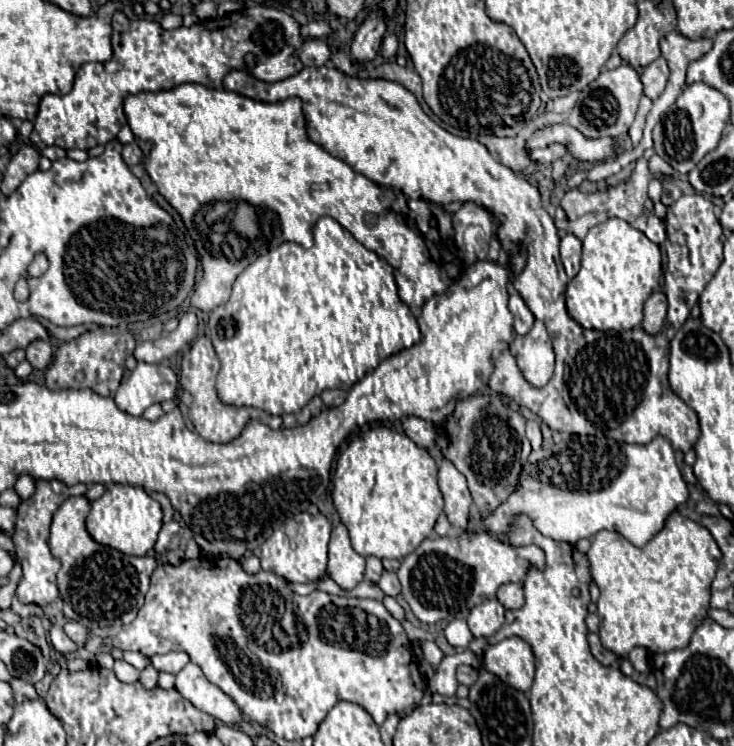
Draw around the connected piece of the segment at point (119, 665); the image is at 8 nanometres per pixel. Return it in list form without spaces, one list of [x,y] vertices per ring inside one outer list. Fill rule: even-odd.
[[[123,659],[121,661],[115,661],[113,671],[115,671],[117,679],[123,681],[123,683],[135,683],[139,679],[139,671],[133,665],[129,665],[127,661],[123,661]]]

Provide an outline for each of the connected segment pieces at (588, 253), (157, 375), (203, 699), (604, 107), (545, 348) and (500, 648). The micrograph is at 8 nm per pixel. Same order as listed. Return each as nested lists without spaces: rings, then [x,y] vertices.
[[[607,219],[583,239],[581,271],[567,285],[567,313],[583,329],[629,331],[643,321],[645,299],[659,287],[661,251],[623,219]]]
[[[137,363],[127,379],[121,381],[115,403],[131,415],[141,415],[149,405],[172,400],[179,383],[171,367],[163,363]]]
[[[187,663],[175,677],[177,677],[175,689],[185,699],[189,699],[197,709],[201,709],[209,715],[215,713],[215,719],[219,719],[227,725],[241,723],[243,713],[237,707],[237,703],[229,695],[225,695],[217,685],[207,681],[201,667],[197,667],[195,663]]]
[[[621,65],[613,71],[601,69],[599,77],[587,85],[585,91],[579,93],[579,101],[569,115],[569,123],[579,129],[585,137],[621,137],[629,131],[631,123],[635,121],[639,99],[643,97],[643,85],[639,75],[629,65]]]
[[[535,321],[533,329],[527,335],[517,335],[509,349],[517,359],[523,377],[533,387],[545,387],[549,383],[549,379],[553,377],[555,353],[541,321]]]
[[[507,637],[491,645],[483,655],[483,665],[503,683],[519,691],[529,691],[535,677],[535,657],[531,645],[521,637]]]

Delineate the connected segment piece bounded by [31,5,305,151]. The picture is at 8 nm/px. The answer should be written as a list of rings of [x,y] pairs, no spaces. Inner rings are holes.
[[[247,7],[243,11],[231,13],[221,19],[209,19],[199,21],[193,27],[179,27],[173,31],[165,31],[157,21],[151,19],[127,19],[121,11],[113,15],[113,57],[107,63],[85,63],[77,69],[73,89],[67,95],[45,95],[39,103],[39,113],[35,119],[35,127],[31,133],[31,143],[37,149],[45,149],[47,145],[57,145],[63,149],[83,149],[89,151],[97,145],[105,145],[113,141],[119,133],[119,129],[125,125],[123,111],[123,99],[139,93],[139,91],[163,91],[171,89],[183,83],[201,83],[205,87],[223,87],[223,77],[233,71],[249,71],[255,79],[275,83],[283,81],[303,69],[303,63],[299,57],[295,57],[295,51],[303,45],[301,25],[287,13],[269,9],[269,7]],[[251,53],[255,57],[255,67],[247,67],[245,55]]]

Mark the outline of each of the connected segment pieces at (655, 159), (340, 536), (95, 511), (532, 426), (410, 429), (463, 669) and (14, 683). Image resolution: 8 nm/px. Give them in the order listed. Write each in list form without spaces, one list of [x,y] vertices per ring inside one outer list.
[[[653,155],[649,159],[649,171],[657,177],[665,177],[665,175],[675,175],[675,171],[669,167],[669,163],[665,163],[659,155]]]
[[[337,525],[331,531],[328,545],[327,575],[341,587],[353,589],[363,581],[365,559],[353,551],[345,525]]]
[[[113,483],[103,493],[103,497],[93,501],[91,513],[87,515],[87,531],[97,543],[109,545],[121,553],[137,557],[143,557],[153,551],[161,525],[163,525],[161,505],[155,499],[151,499],[143,487],[131,487],[121,483]]]
[[[527,421],[527,439],[533,449],[541,449],[541,431],[535,421]]]
[[[407,417],[403,421],[403,429],[405,429],[407,437],[413,439],[419,447],[423,447],[423,449],[435,447],[437,431],[435,431],[433,423],[427,423],[427,421],[419,419],[419,417]]]
[[[459,665],[459,669],[457,669],[457,681],[461,685],[471,687],[475,683],[475,669],[473,667],[467,667],[467,665]]]
[[[11,679],[9,685],[11,685],[11,689],[13,689],[15,703],[23,703],[23,701],[27,701],[27,699],[35,699],[35,697],[39,697],[39,695],[35,693],[33,685],[29,685],[29,683],[21,681],[21,679]]]

